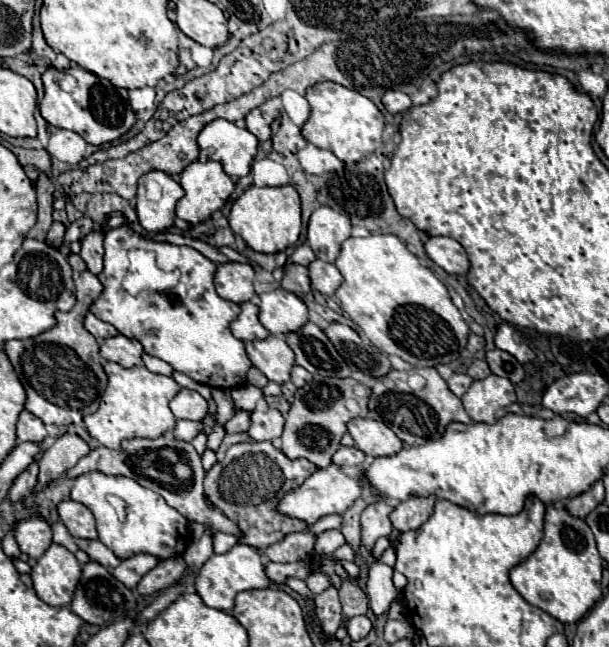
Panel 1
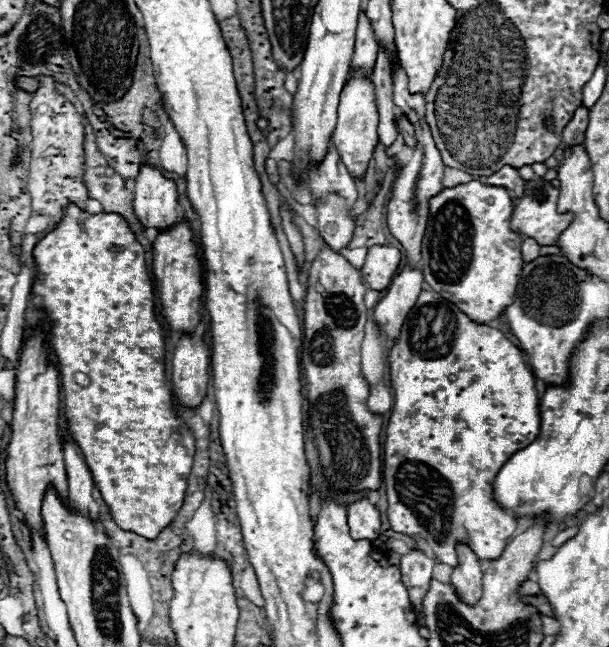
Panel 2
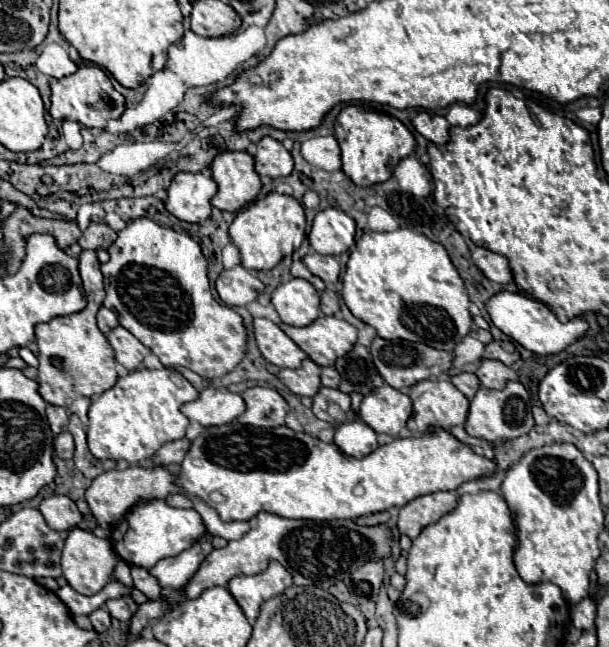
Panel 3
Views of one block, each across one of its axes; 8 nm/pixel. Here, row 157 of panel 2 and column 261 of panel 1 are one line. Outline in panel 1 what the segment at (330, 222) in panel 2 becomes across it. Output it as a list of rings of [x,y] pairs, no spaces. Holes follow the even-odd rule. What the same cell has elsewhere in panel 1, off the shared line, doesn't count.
[[[244,302],[240,306],[240,314],[238,318],[230,324],[230,330],[232,334],[242,340],[242,342],[248,342],[248,340],[262,340],[266,338],[270,332],[260,324],[258,320],[258,306],[254,306],[252,302]]]

